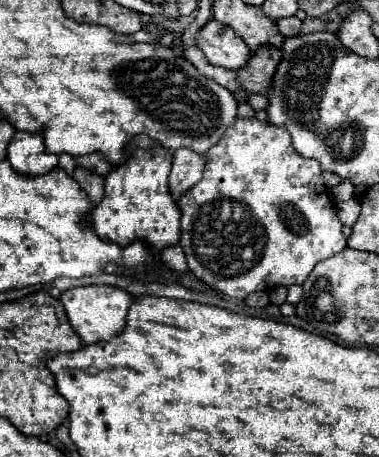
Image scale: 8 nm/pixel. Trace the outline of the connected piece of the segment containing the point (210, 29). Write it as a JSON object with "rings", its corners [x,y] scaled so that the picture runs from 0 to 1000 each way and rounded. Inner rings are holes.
{"rings":[[[557,44],[520,74],[520,101],[536,109],[546,131],[567,144],[588,144],[599,153],[636,153],[657,136],[657,105],[641,83],[604,57]]]}

